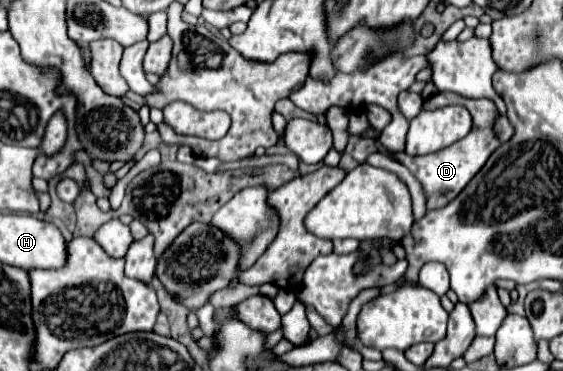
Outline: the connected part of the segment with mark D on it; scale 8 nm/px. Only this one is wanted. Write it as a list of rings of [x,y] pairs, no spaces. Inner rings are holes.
[[[435,93],[433,97],[425,99],[425,103],[423,103],[425,109],[437,109],[437,107],[445,107],[445,105],[467,107],[473,120],[471,133],[463,141],[457,141],[451,147],[445,147],[445,149],[429,153],[429,155],[417,155],[417,157],[407,155],[407,153],[395,155],[395,159],[399,163],[403,163],[423,185],[423,191],[427,197],[427,209],[441,209],[443,205],[451,203],[463,191],[463,187],[475,177],[475,173],[485,165],[489,155],[499,147],[499,139],[491,131],[493,119],[497,115],[497,107],[491,99],[467,99],[467,97],[459,97],[457,93]]]

